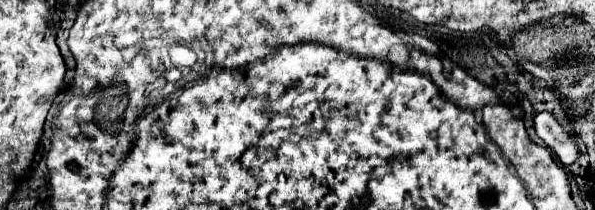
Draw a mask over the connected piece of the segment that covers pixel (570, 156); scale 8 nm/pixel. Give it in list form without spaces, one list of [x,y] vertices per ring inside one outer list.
[[[540,112],[534,118],[536,134],[546,142],[548,148],[560,158],[564,166],[570,166],[578,158],[578,144],[572,140],[572,136],[560,126],[556,116],[552,112]]]

